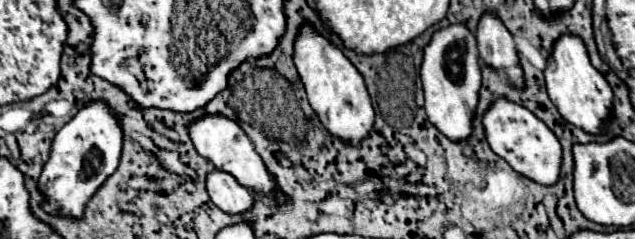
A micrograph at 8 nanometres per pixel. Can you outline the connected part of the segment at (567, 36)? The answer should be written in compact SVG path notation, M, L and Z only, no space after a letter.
M565 32L553 42L553 52L551 52L551 56L547 60L547 68L545 68L545 84L547 84L551 102L557 106L557 110L561 112L561 116L567 122L571 122L573 126L577 126L589 134L601 132L603 122L611 114L613 92L611 92L607 80L603 78L603 74L591 66L587 48L579 36Z

